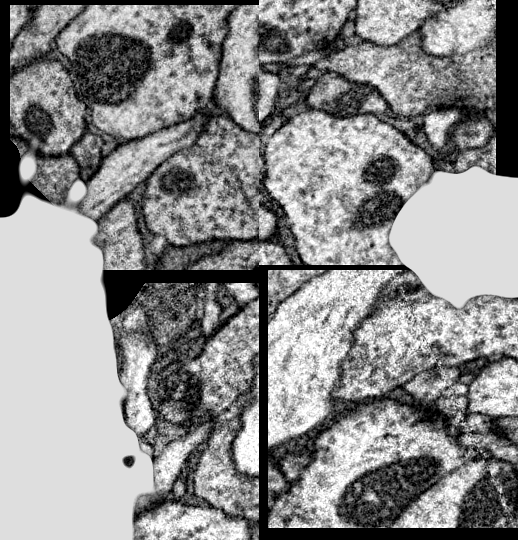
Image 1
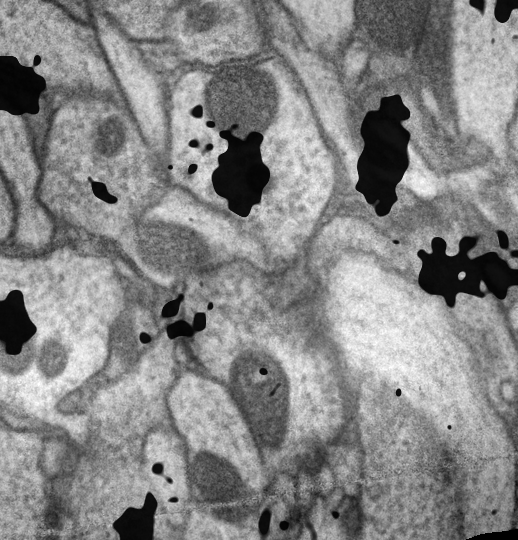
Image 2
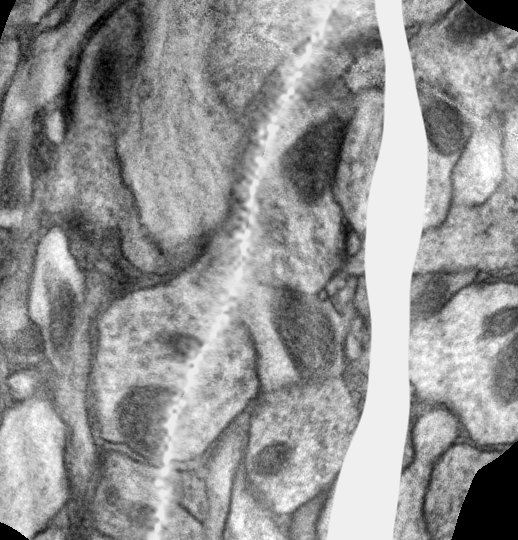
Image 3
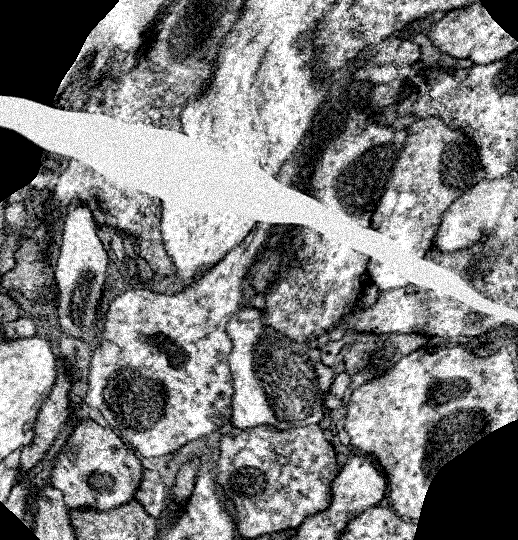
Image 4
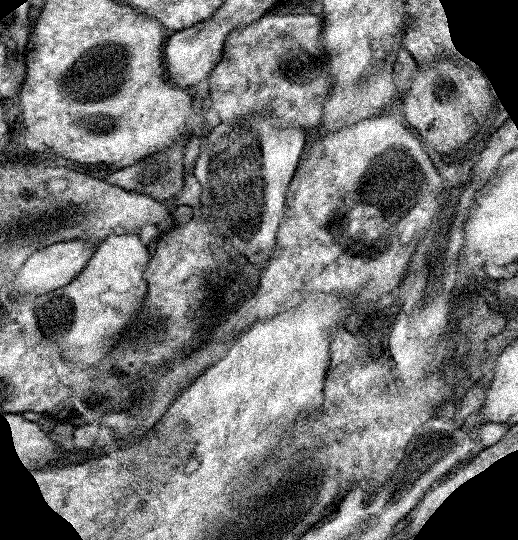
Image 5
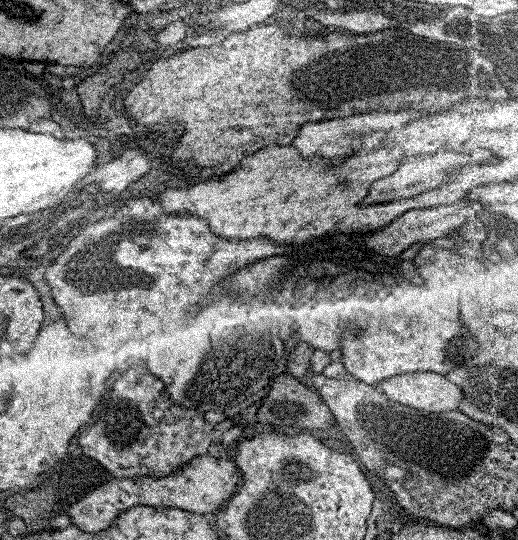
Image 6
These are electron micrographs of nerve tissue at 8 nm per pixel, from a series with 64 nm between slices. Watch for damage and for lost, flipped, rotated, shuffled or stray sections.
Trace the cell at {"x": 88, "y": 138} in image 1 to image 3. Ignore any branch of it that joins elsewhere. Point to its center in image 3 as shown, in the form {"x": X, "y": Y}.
{"x": 195, "y": 497}

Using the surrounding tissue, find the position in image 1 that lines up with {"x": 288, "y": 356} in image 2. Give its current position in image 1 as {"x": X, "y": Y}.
{"x": 342, "y": 476}

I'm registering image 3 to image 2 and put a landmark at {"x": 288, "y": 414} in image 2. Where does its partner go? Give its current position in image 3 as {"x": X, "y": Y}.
{"x": 304, "y": 130}

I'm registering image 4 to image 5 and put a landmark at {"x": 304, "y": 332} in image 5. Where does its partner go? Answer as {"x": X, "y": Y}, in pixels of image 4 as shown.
{"x": 188, "y": 255}

